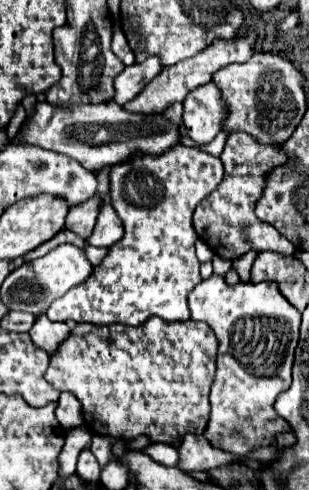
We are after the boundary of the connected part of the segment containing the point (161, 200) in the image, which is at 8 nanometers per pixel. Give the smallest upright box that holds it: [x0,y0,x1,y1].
[49,144,223,326]

